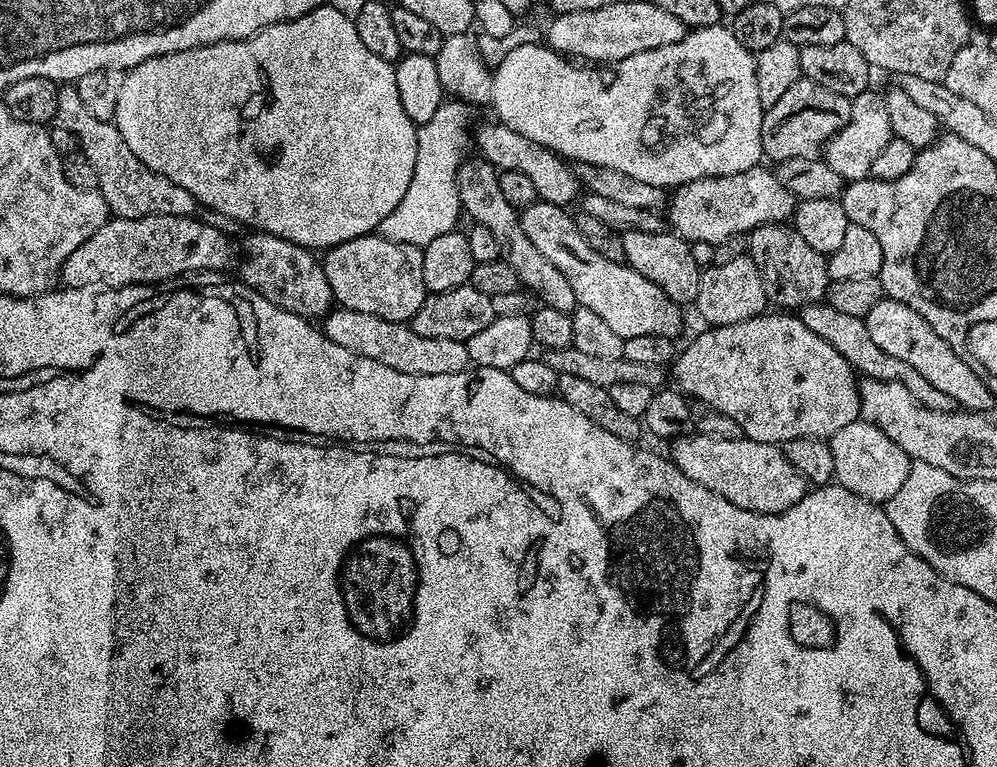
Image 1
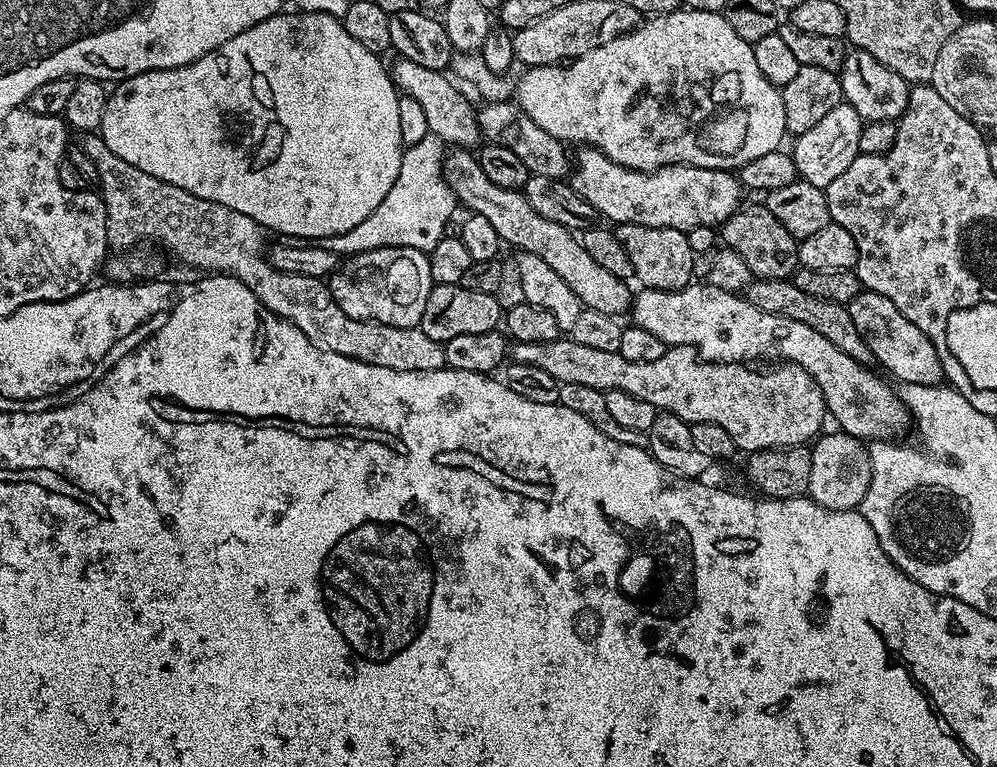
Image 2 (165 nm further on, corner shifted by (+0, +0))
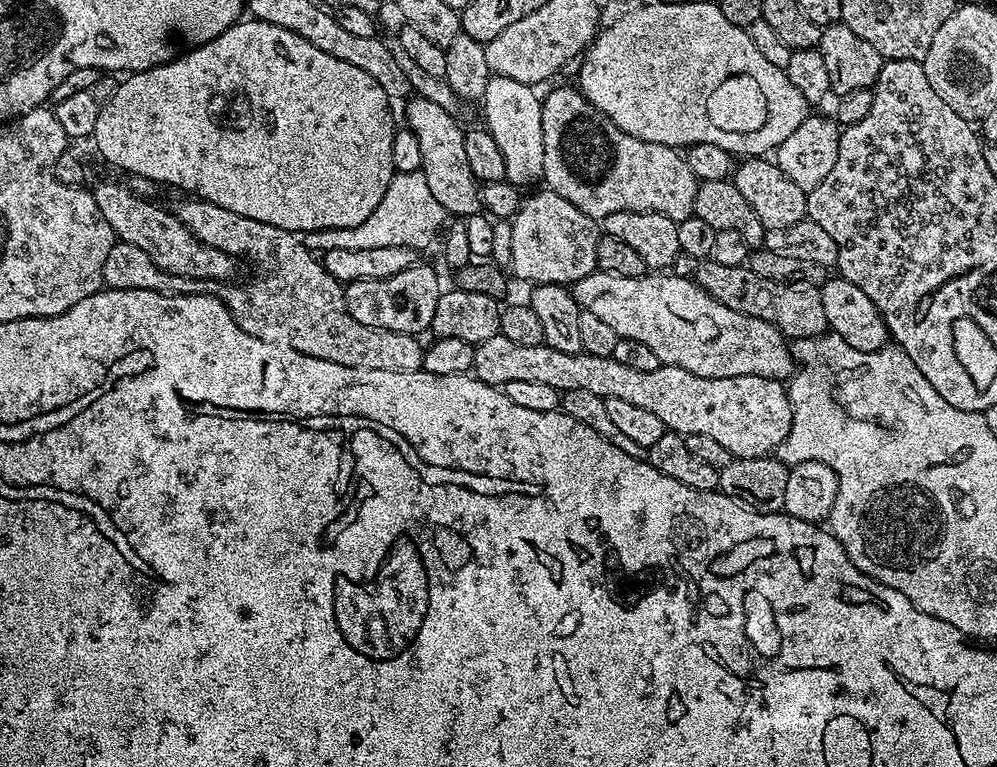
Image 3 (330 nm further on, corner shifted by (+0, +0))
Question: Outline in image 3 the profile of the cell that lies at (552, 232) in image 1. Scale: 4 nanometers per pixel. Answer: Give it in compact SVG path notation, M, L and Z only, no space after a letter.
M413 95L403 105L406 127L418 138L418 151L422 153L420 171L424 173L430 194L438 198L445 213L456 218L467 218L481 211L480 184L470 174L470 166L466 166L466 149L464 146L465 129L455 119L453 113L442 110L435 102L426 102L426 98Z

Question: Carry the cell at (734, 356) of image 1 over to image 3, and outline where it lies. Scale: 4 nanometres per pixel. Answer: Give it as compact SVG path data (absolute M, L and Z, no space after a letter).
M502 335L486 338L486 342L475 345L471 375L497 386L506 382L543 382L545 386L554 386L562 394L570 390L590 390L590 394L598 394L604 398L622 398L625 402L656 415L667 431L679 432L683 437L690 434L710 434L710 438L726 446L726 450L730 450L734 458L758 458L775 453L786 434L790 434L792 425L792 403L788 397L788 389L778 380L757 376L702 378L690 374L690 370L682 370L669 364L661 364L658 370L633 370L631 366L622 366L622 362L614 362L612 355L595 356L583 350L563 352L554 350L546 343L518 346L518 342L510 342L510 338Z

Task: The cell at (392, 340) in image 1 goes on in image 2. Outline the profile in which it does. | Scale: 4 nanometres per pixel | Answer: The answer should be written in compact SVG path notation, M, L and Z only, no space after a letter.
M99 134L83 137L84 152L94 162L97 170L98 194L106 206L106 238L112 250L132 250L143 240L157 240L169 248L178 259L192 268L201 268L204 274L219 274L238 278L251 290L275 316L298 326L314 346L366 362L370 366L386 366L386 370L438 370L445 367L444 346L434 338L422 334L417 326L399 328L386 326L373 320L350 318L342 306L334 302L327 283L318 278L302 278L302 274L286 274L268 261L265 229L254 218L230 210L230 206L218 206L206 198L170 186L130 166L130 162L118 158Z

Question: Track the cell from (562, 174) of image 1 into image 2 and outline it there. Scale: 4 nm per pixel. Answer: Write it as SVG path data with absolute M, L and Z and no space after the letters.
M403 58L393 61L393 64L390 64L392 80L403 95L414 98L414 102L422 106L429 133L443 140L445 145L475 149L482 140L480 125L476 123L477 109L472 108L471 102L447 80L447 75L438 70L429 70L426 66L418 66L418 62L410 62Z

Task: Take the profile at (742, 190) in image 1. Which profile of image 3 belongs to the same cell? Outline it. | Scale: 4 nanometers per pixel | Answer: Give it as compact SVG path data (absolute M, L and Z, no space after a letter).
M575 87L556 88L543 97L542 146L544 147L543 183L566 202L574 202L582 214L603 222L606 214L618 210L631 212L657 212L666 218L681 221L694 213L694 198L698 183L694 170L690 170L687 159L677 149L667 148L658 142L642 142L614 126Z

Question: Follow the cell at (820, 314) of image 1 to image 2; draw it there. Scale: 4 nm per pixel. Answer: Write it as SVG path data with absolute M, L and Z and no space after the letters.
M753 279L746 289L746 298L754 306L758 306L758 310L762 310L766 314L794 318L794 322L802 322L805 326L810 326L810 330L818 330L818 334L822 334L822 338L826 338L834 346L838 346L838 350L842 350L842 354L850 354L850 358L854 358L858 363L865 366L873 363L870 350L866 346L866 342L862 342L858 330L854 330L854 322L845 305L814 298L814 294L806 294L804 291L798 290L798 286L794 286L791 279Z

